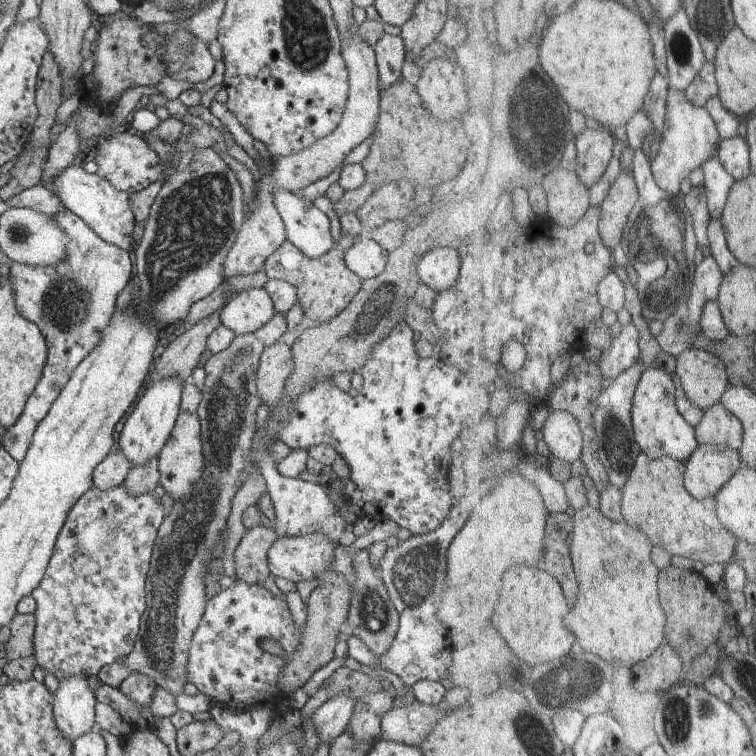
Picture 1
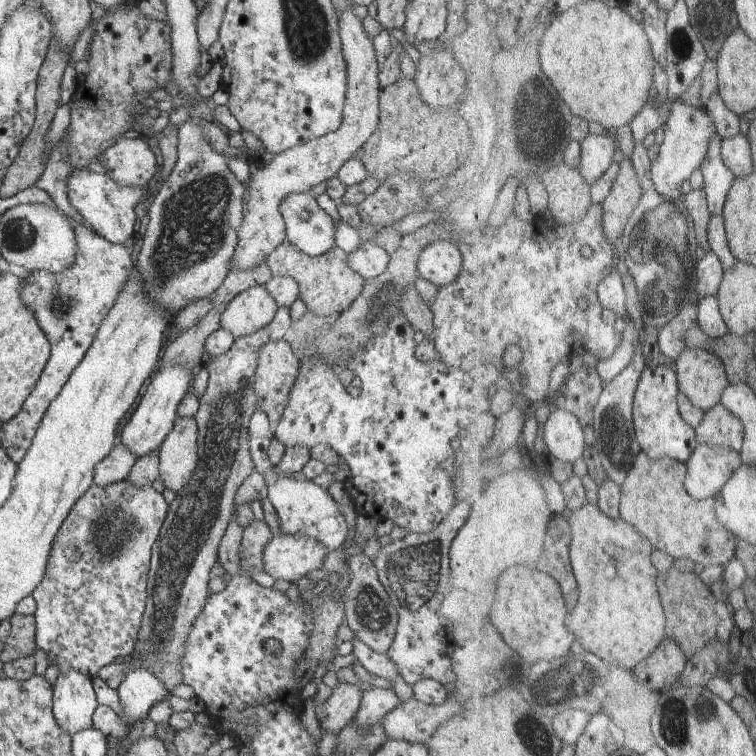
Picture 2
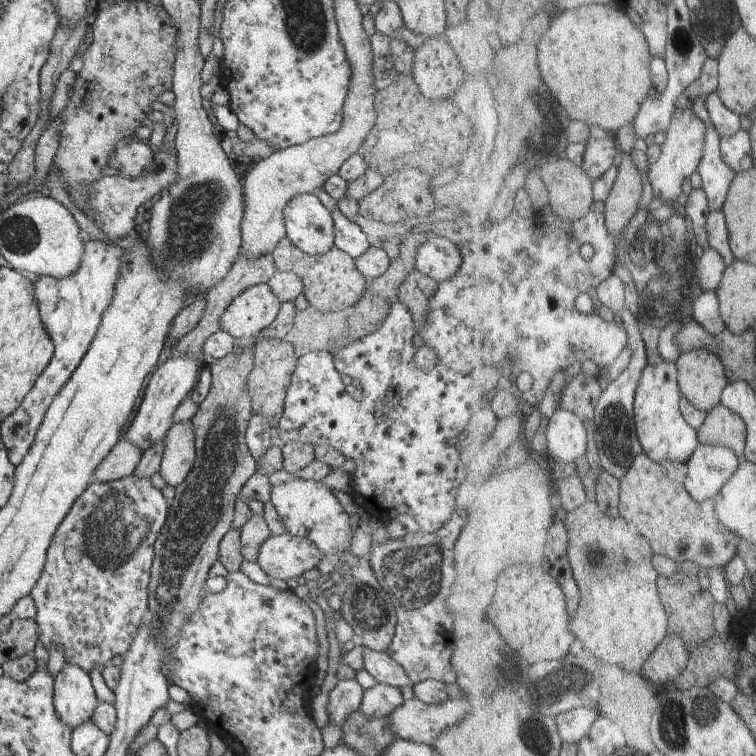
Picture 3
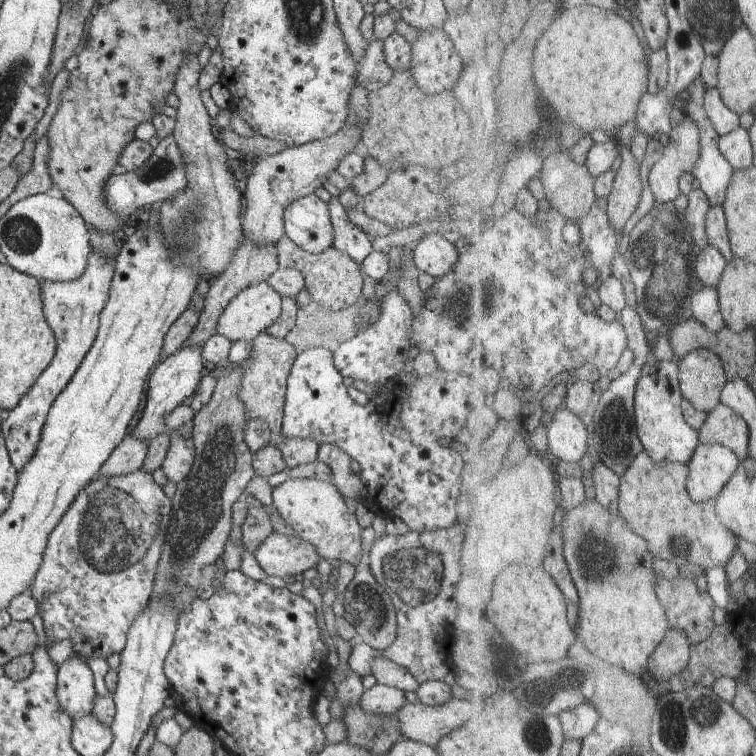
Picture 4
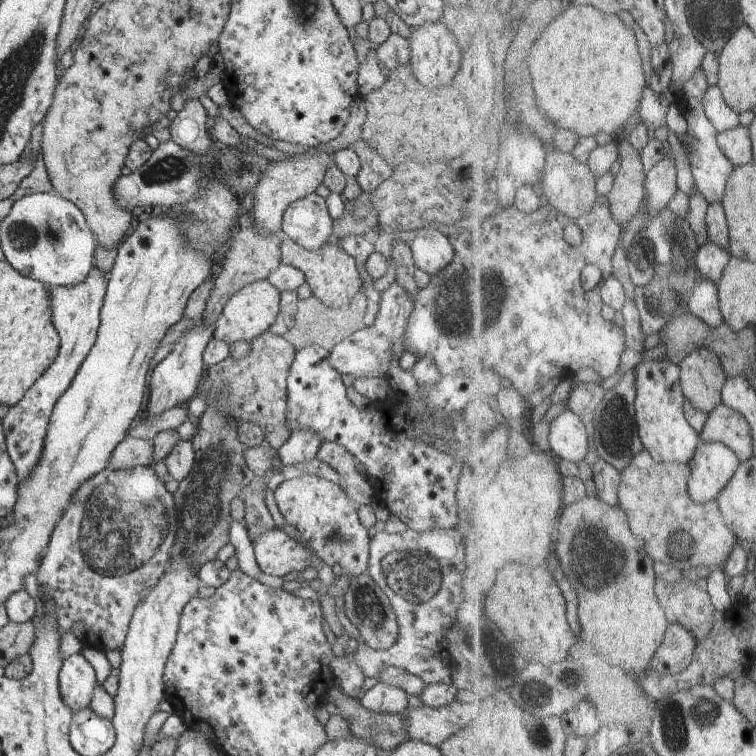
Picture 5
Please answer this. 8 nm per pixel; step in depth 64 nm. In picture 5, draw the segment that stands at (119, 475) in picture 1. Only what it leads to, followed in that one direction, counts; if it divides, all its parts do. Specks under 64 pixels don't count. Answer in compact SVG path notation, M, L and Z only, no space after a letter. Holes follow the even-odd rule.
M127 434L124 440L114 447L107 467L112 470L132 470L151 466L153 439L142 439Z

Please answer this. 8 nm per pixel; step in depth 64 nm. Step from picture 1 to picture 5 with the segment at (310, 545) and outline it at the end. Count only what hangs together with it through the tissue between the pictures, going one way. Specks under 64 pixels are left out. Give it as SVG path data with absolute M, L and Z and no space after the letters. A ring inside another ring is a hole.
M276 528L258 536L253 544L254 556L262 572L278 577L283 577L289 572L296 571L301 573L312 563L312 549L306 547L302 542L291 538L286 533Z

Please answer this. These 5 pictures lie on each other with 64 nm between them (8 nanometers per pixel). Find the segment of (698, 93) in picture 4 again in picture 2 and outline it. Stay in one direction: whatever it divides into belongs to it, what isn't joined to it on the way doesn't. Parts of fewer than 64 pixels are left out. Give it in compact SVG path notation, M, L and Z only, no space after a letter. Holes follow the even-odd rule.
M718 134L710 147L710 154L703 164L702 171L706 179L705 188L708 190L710 208L714 215L724 215L727 202L739 176L726 164L723 144L725 138Z

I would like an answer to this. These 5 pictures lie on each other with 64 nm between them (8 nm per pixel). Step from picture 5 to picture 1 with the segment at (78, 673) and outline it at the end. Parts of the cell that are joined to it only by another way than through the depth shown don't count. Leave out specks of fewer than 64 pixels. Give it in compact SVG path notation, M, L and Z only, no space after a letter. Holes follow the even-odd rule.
M71 675L60 679L53 694L53 714L57 728L71 742L97 729L95 708L97 699L86 679Z

